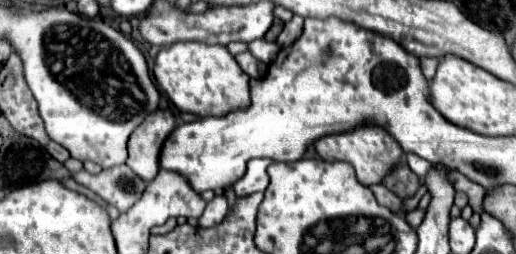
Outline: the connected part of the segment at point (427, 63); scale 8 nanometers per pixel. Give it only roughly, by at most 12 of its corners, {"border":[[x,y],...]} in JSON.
{"border":[[421,57],[420,66],[426,79],[436,73],[438,59]]}

